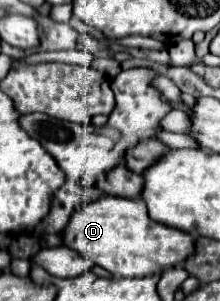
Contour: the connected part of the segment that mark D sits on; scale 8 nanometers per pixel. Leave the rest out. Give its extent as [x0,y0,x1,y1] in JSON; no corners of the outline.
[62,195,194,277]

